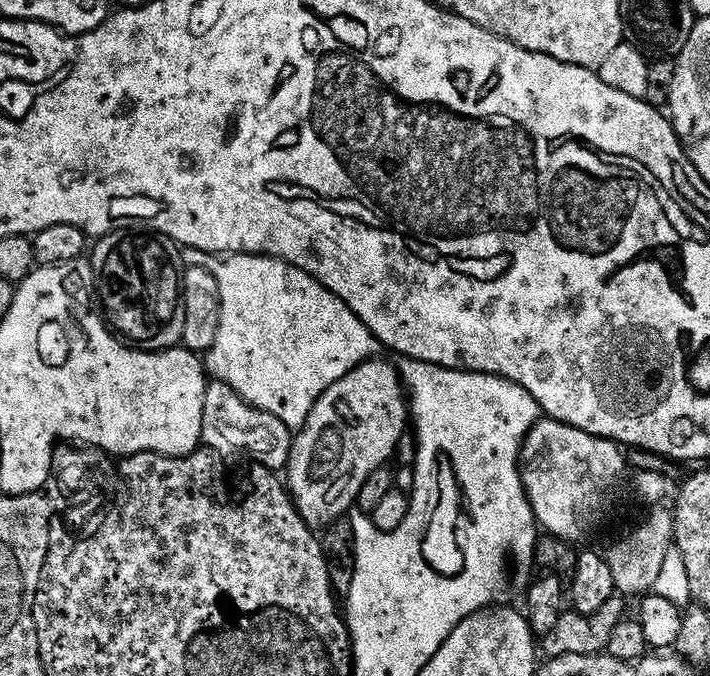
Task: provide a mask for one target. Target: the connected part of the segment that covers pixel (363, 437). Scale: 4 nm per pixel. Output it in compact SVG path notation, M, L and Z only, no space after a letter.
M380 359L367 360L334 382L334 386L318 398L304 427L295 433L286 469L286 487L304 523L313 530L323 530L353 511L362 486L374 471L385 467L395 457L398 442L406 434L404 427L409 427L410 397L397 365Z

